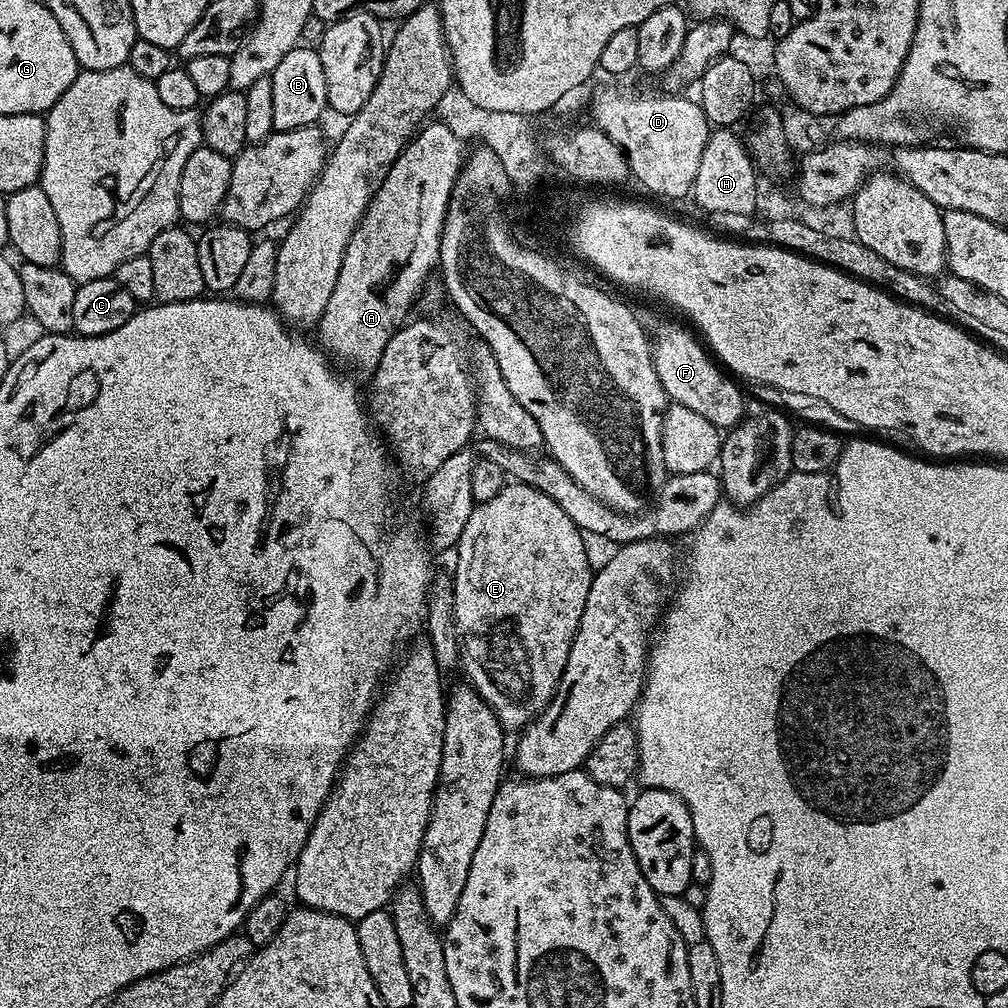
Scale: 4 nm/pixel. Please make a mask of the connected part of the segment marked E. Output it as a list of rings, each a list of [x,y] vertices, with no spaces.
[[[515,482],[505,483],[503,490],[490,498],[490,502],[476,504],[466,526],[456,543],[456,572],[452,576],[454,590],[454,618],[456,619],[456,635],[460,637],[460,658],[462,669],[468,675],[467,683],[496,712],[501,726],[506,730],[523,730],[531,720],[542,714],[542,710],[552,701],[558,682],[562,678],[562,670],[566,666],[566,658],[570,658],[570,646],[574,642],[574,634],[578,634],[578,622],[582,618],[582,610],[586,610],[586,594],[590,594],[590,582],[594,575],[594,564],[588,561],[588,552],[584,549],[585,533],[581,532],[574,522],[545,492],[539,492],[529,484]]]

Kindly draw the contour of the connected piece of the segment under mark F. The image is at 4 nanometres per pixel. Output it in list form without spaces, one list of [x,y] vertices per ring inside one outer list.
[[[680,324],[657,326],[656,336],[654,332],[650,343],[654,370],[658,370],[658,382],[662,382],[662,390],[671,403],[695,410],[716,428],[731,430],[746,415],[744,396],[739,388],[741,385],[727,371],[722,370],[721,365],[710,355],[709,349],[693,336]]]

